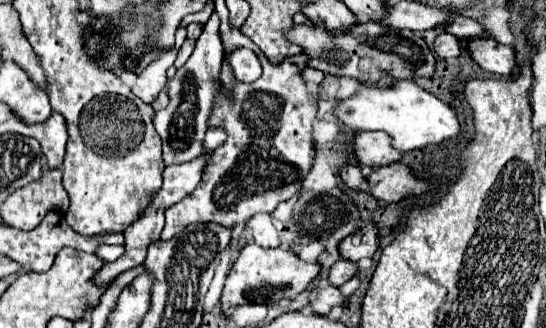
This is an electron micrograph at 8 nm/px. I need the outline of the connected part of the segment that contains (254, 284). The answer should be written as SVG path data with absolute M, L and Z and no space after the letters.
M246 245L240 251L240 255L238 255L228 279L226 279L226 285L222 289L222 297L220 297L222 309L228 311L232 307L250 303L248 293L254 293L254 291L262 293L262 297L256 301L276 301L282 297L292 299L298 293L302 293L310 285L310 281L314 277L318 277L318 273L320 273L318 263L306 263L290 249L282 249L282 247L262 249L258 245Z

